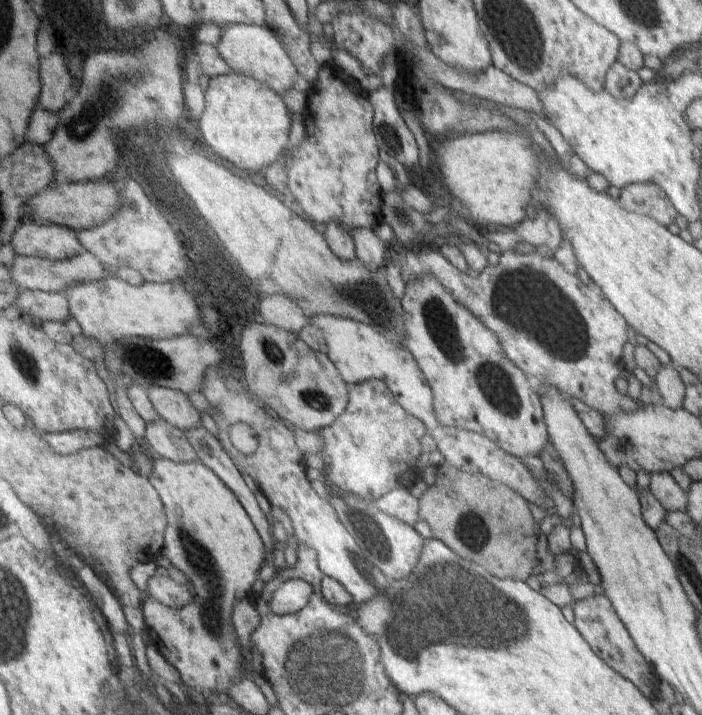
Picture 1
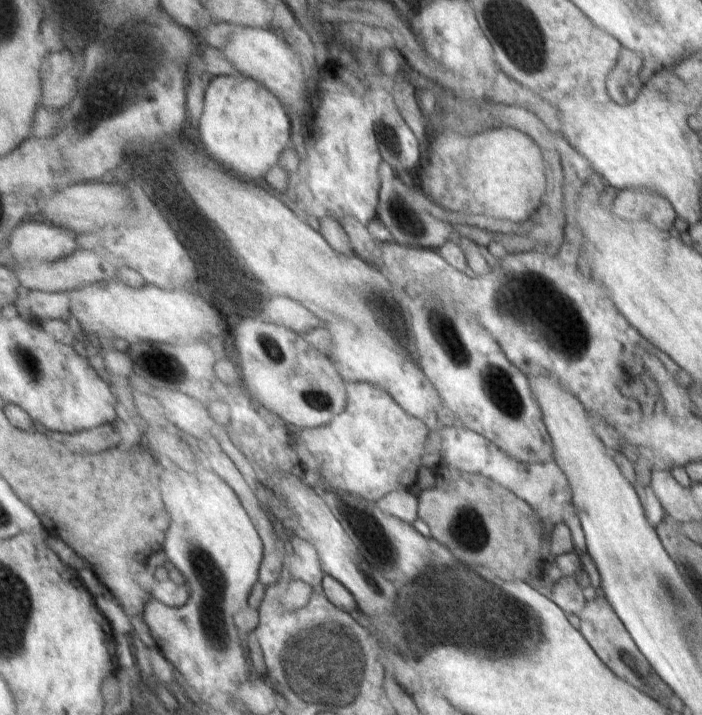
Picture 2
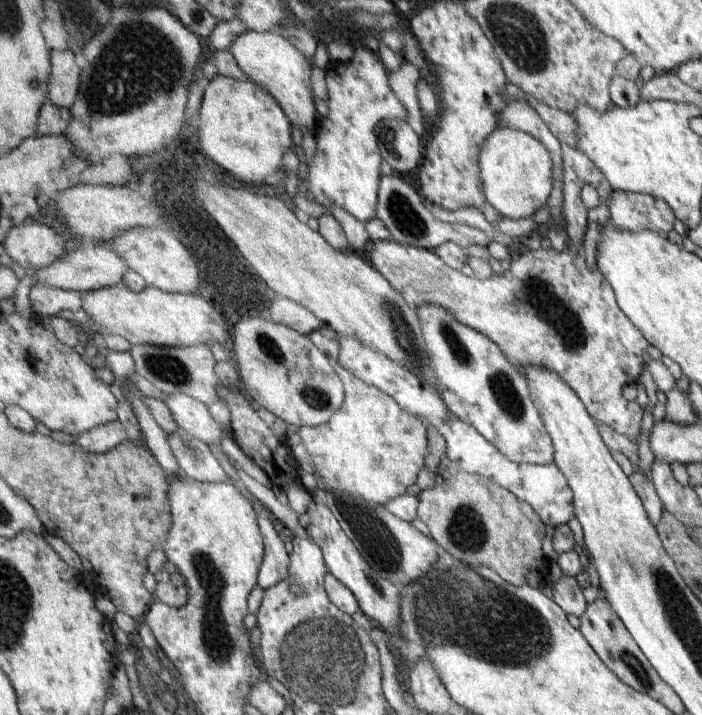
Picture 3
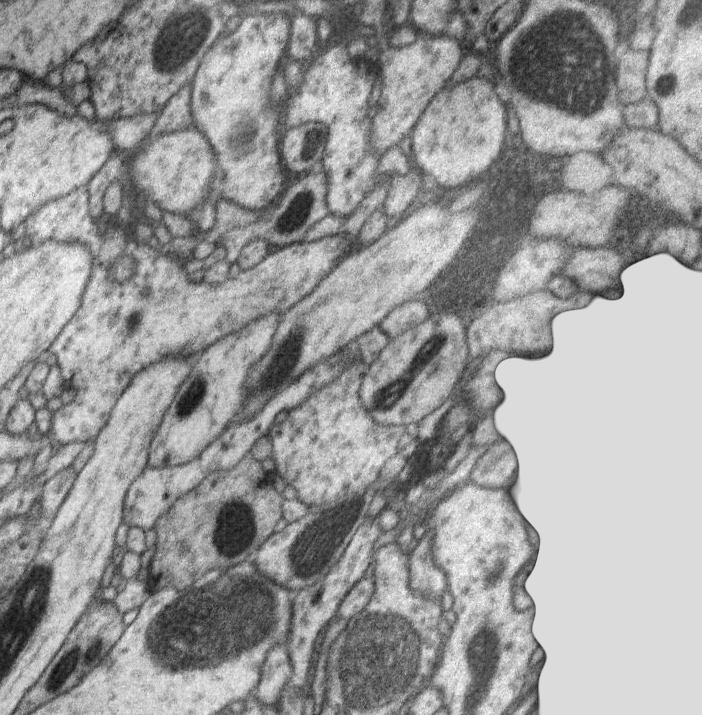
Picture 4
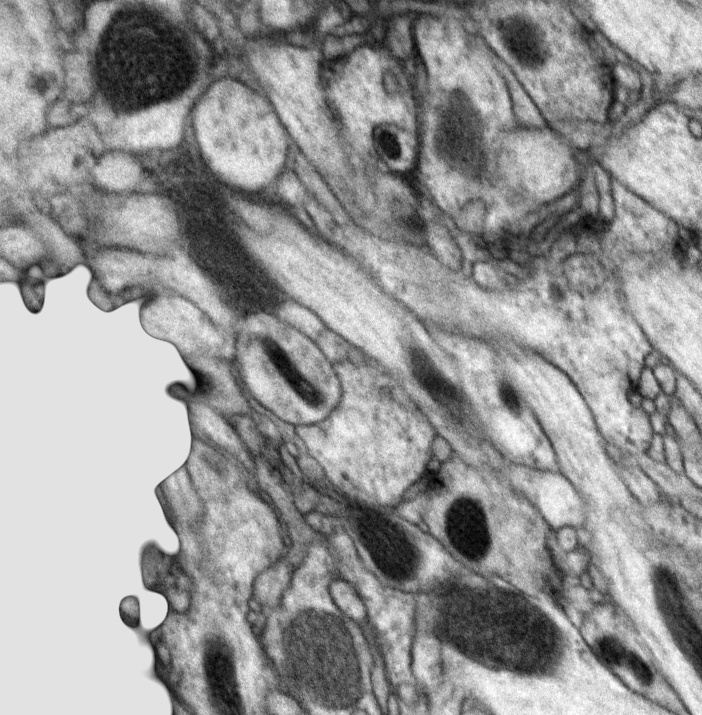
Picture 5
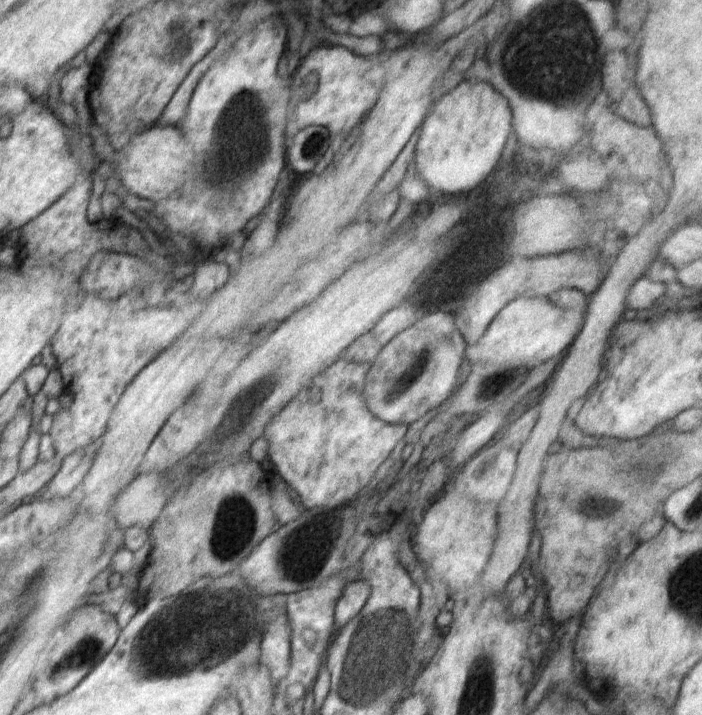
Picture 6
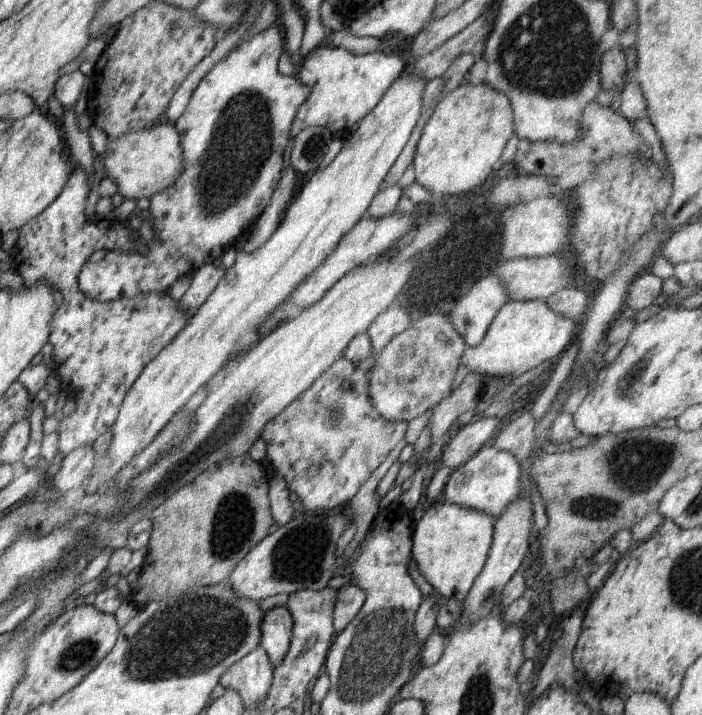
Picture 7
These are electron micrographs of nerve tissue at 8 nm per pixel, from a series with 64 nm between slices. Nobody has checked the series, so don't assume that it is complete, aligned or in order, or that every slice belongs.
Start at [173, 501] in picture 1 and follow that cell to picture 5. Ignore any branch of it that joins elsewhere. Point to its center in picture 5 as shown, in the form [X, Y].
[226, 679]

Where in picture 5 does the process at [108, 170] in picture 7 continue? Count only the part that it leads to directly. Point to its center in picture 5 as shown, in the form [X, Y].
[538, 165]

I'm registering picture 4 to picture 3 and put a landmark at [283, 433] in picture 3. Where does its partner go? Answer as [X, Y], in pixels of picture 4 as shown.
[418, 433]

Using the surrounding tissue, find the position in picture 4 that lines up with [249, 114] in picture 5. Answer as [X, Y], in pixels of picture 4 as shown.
[452, 114]

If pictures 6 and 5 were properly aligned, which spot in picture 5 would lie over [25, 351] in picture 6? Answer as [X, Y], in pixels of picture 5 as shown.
[676, 351]

